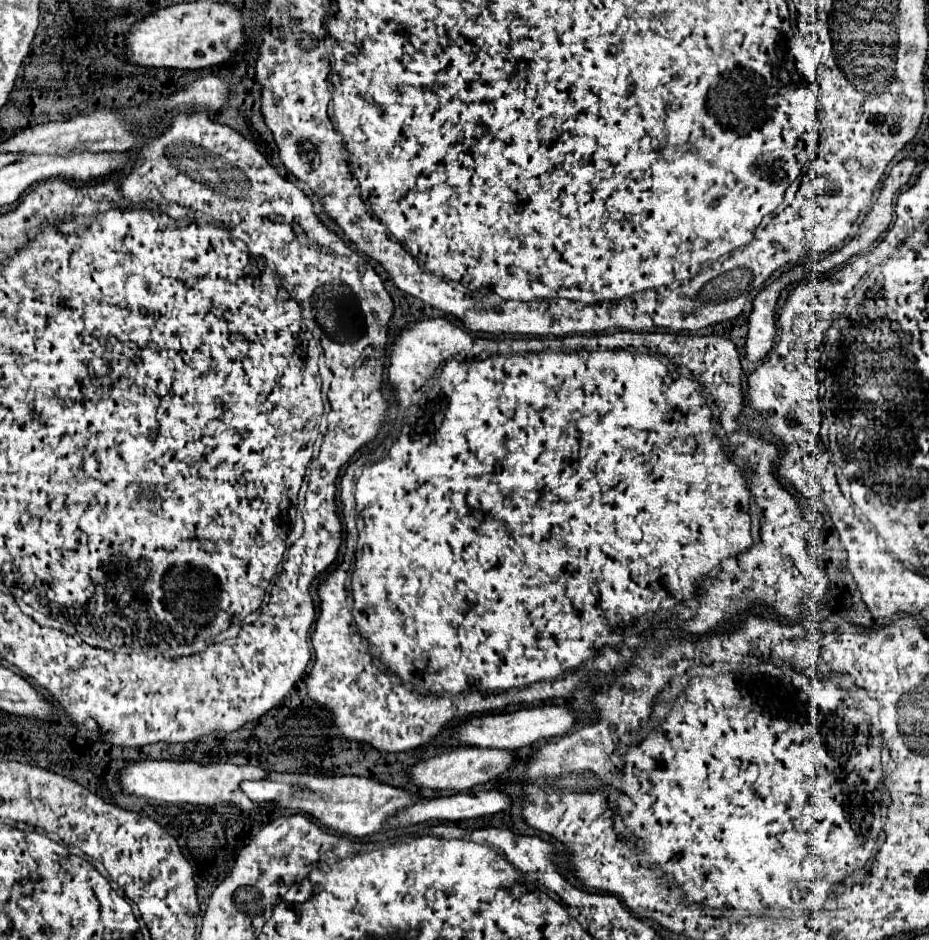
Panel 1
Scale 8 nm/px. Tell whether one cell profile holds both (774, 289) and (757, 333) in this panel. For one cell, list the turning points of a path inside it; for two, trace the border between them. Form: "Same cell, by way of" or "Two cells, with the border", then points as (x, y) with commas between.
Same cell, by way of (754, 332)

